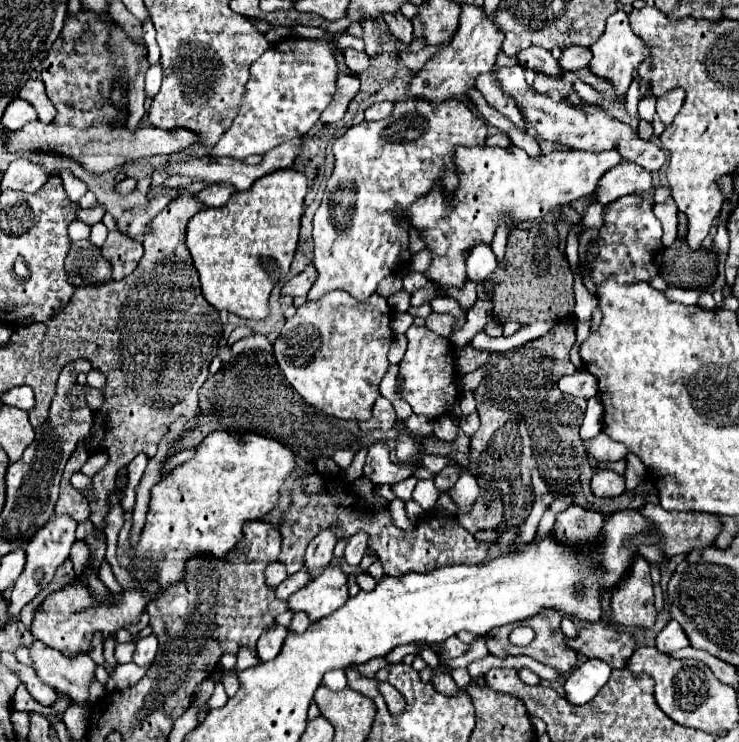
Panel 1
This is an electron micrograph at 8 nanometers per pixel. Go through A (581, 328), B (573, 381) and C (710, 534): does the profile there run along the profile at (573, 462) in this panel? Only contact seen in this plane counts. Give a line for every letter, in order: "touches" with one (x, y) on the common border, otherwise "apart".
A: touches (573, 326)
B: touches (560, 378)
C: touches (648, 503)

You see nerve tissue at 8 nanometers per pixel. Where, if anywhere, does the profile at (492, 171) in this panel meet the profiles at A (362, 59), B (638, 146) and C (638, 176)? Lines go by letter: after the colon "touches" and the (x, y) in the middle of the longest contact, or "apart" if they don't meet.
A: apart
B: touches (592, 150)
C: touches (604, 172)

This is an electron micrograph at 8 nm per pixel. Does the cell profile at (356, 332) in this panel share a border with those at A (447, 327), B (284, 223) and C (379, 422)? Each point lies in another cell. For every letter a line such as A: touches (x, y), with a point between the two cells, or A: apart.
A: apart
B: apart
C: touches (371, 411)

